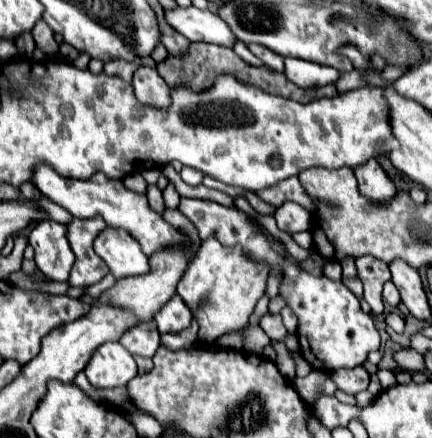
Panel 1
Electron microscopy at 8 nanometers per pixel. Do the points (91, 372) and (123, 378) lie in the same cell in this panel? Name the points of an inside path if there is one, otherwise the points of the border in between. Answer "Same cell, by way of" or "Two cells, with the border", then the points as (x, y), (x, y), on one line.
Same cell, by way of (119, 365)

